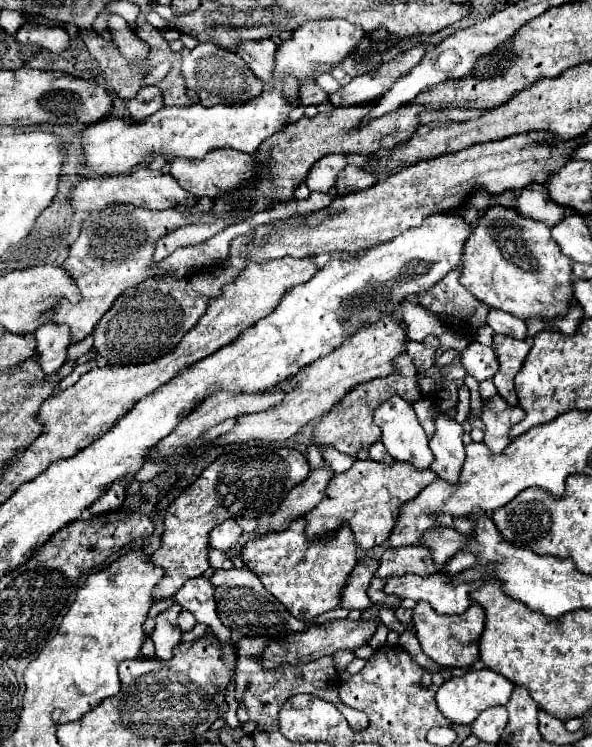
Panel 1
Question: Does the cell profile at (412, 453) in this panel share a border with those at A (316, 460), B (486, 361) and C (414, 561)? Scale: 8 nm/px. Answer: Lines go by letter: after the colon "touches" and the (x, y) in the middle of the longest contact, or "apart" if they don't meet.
A: apart
B: apart
C: apart

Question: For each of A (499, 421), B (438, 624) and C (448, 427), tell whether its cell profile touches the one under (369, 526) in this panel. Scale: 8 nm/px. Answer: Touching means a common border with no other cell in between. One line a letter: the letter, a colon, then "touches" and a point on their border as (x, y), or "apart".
A: apart
B: apart
C: touches (433, 472)

